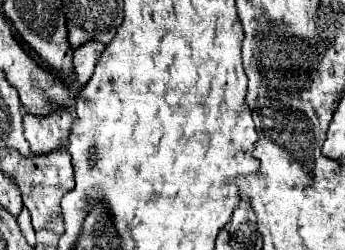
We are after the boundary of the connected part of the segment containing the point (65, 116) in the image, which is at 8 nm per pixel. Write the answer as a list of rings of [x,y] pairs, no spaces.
[[[54,108],[46,116],[24,114],[24,136],[30,142],[32,154],[48,154],[62,148],[72,128],[72,114],[68,110]]]

